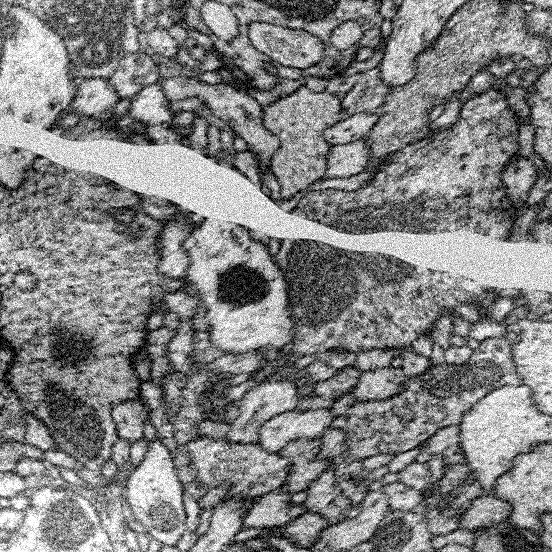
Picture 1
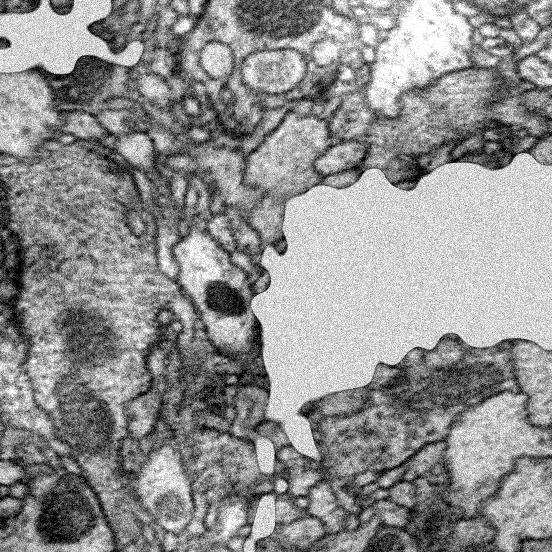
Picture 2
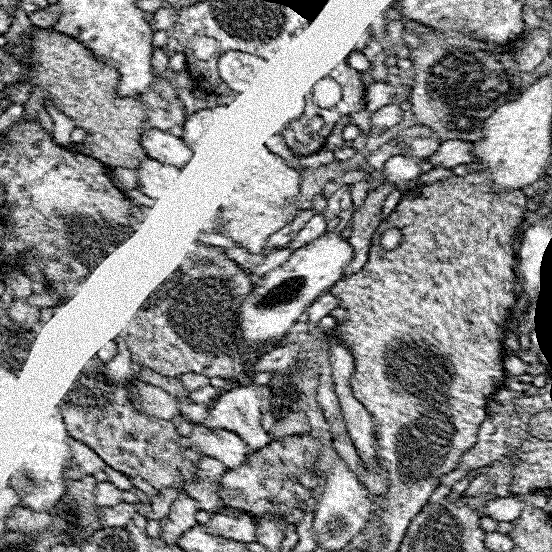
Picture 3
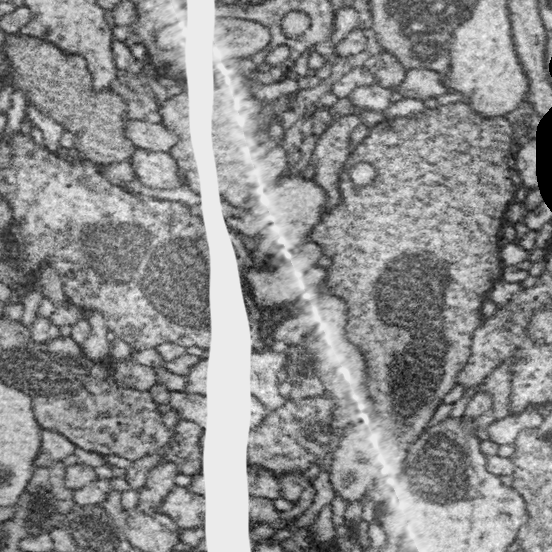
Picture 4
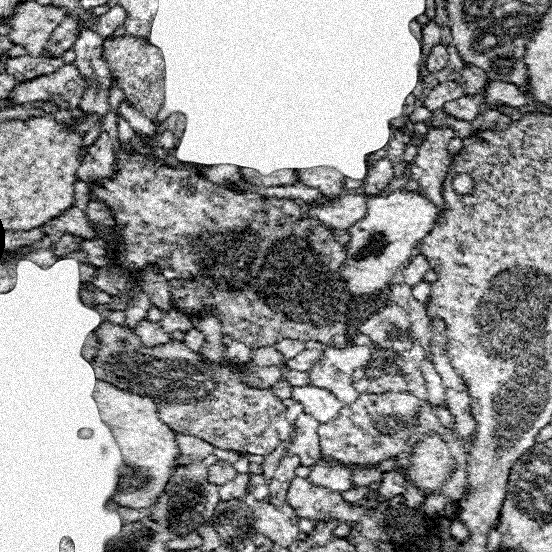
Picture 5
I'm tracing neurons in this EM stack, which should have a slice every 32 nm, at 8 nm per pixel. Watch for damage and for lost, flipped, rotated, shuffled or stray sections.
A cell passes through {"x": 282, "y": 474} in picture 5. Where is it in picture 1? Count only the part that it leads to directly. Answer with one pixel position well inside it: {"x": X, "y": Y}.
{"x": 322, "y": 498}

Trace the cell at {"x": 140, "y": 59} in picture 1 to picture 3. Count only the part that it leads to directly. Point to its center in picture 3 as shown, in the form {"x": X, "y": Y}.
{"x": 416, "y": 140}

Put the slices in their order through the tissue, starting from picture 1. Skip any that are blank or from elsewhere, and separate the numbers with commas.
1, 2, 3, 4, 5

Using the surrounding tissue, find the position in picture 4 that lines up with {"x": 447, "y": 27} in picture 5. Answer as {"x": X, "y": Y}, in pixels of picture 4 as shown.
{"x": 368, "y": 11}

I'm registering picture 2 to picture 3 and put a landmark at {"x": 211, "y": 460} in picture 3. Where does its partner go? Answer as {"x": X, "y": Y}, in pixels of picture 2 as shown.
{"x": 287, "y": 449}

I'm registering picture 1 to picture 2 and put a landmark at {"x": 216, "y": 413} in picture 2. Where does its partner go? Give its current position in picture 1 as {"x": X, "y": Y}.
{"x": 211, "y": 419}

